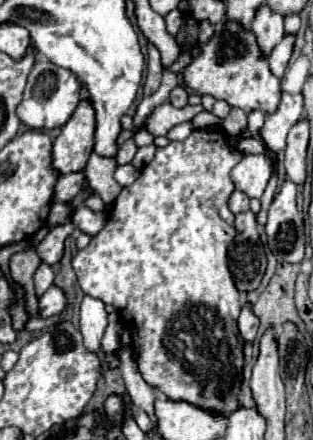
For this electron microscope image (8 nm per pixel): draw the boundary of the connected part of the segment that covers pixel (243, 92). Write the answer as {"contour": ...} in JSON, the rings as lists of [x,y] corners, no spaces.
{"contour":[[[224,21],[220,31],[202,47],[192,49],[194,61],[184,69],[184,83],[200,95],[212,95],[214,99],[226,101],[230,107],[238,107],[244,113],[264,111],[274,113],[280,103],[280,81],[270,73],[268,61],[262,57],[254,33],[234,25],[234,21]]]}

